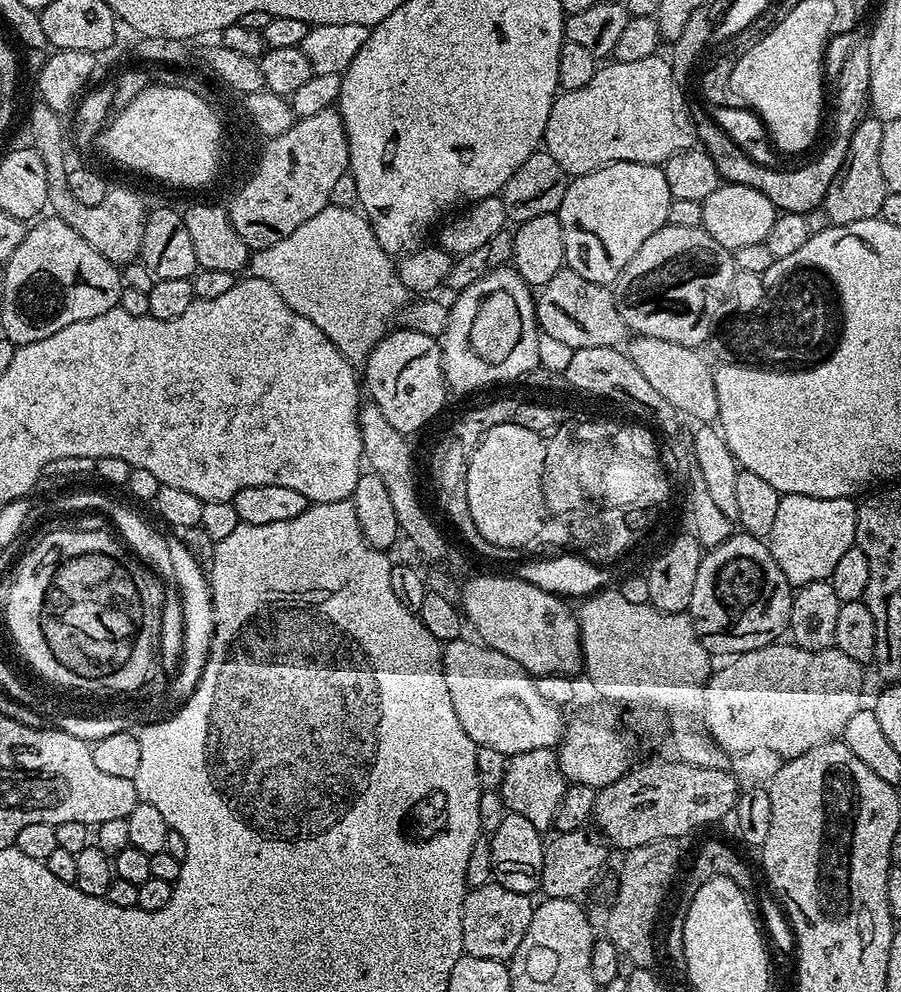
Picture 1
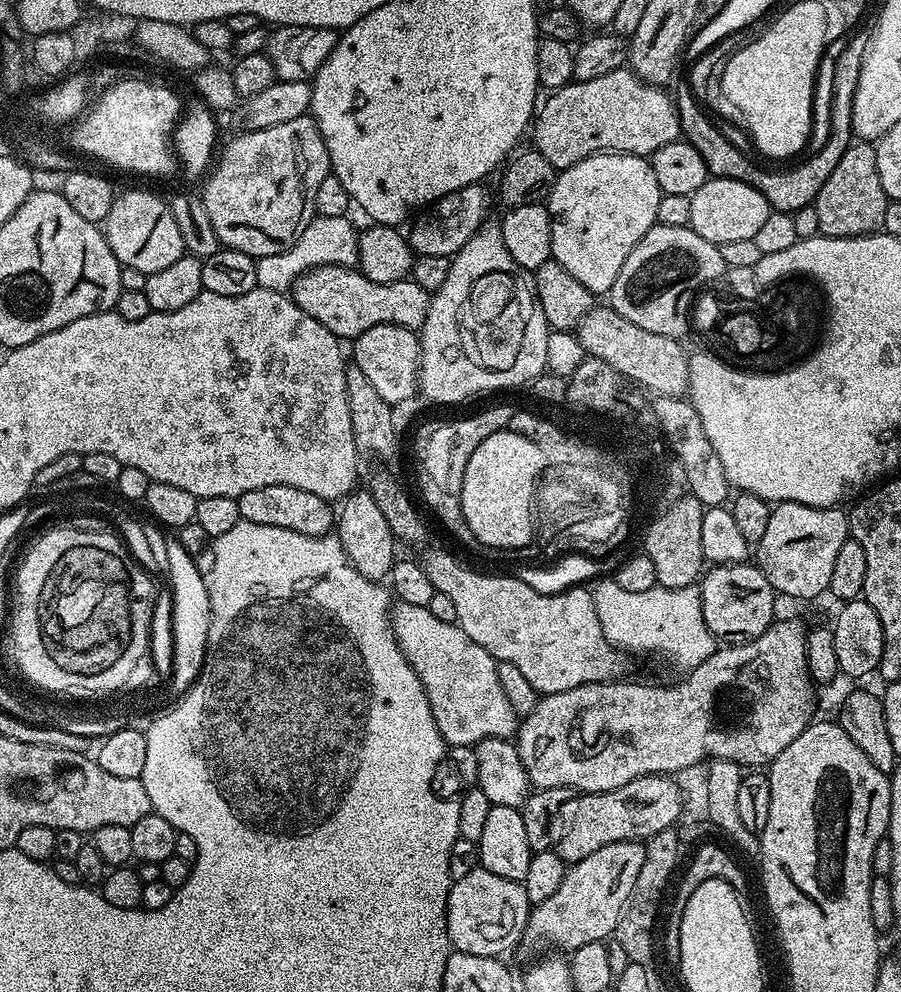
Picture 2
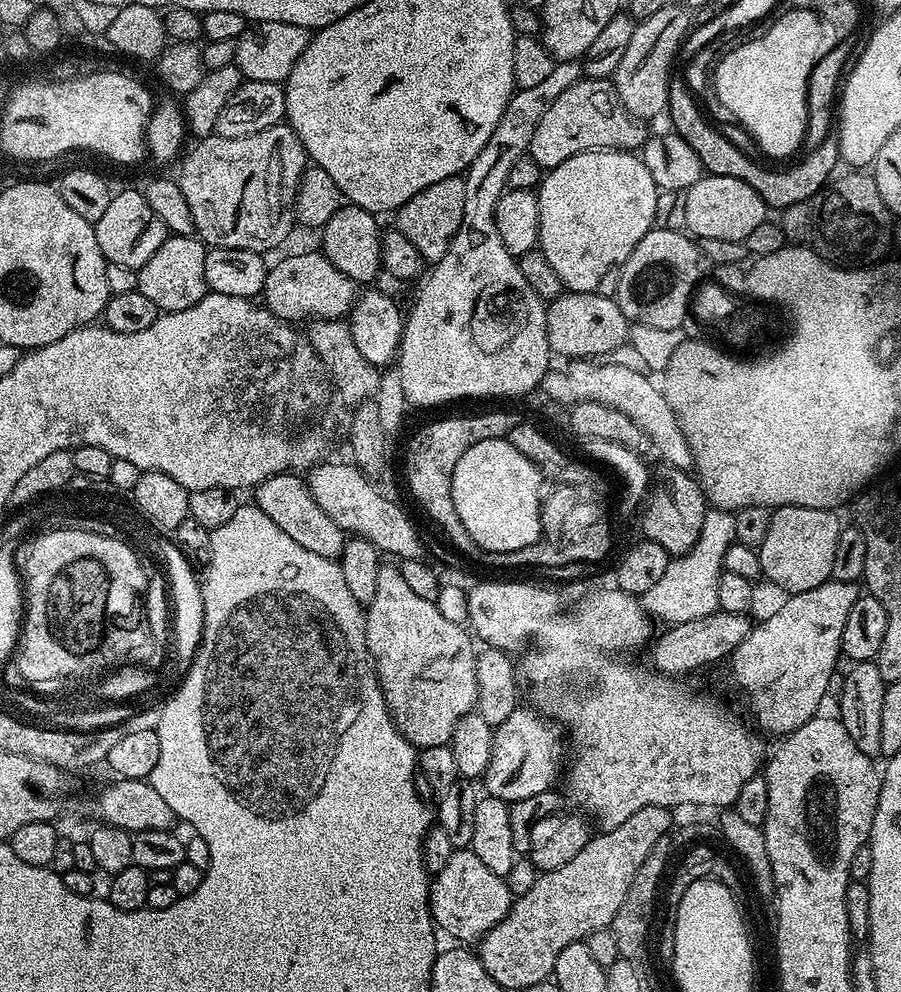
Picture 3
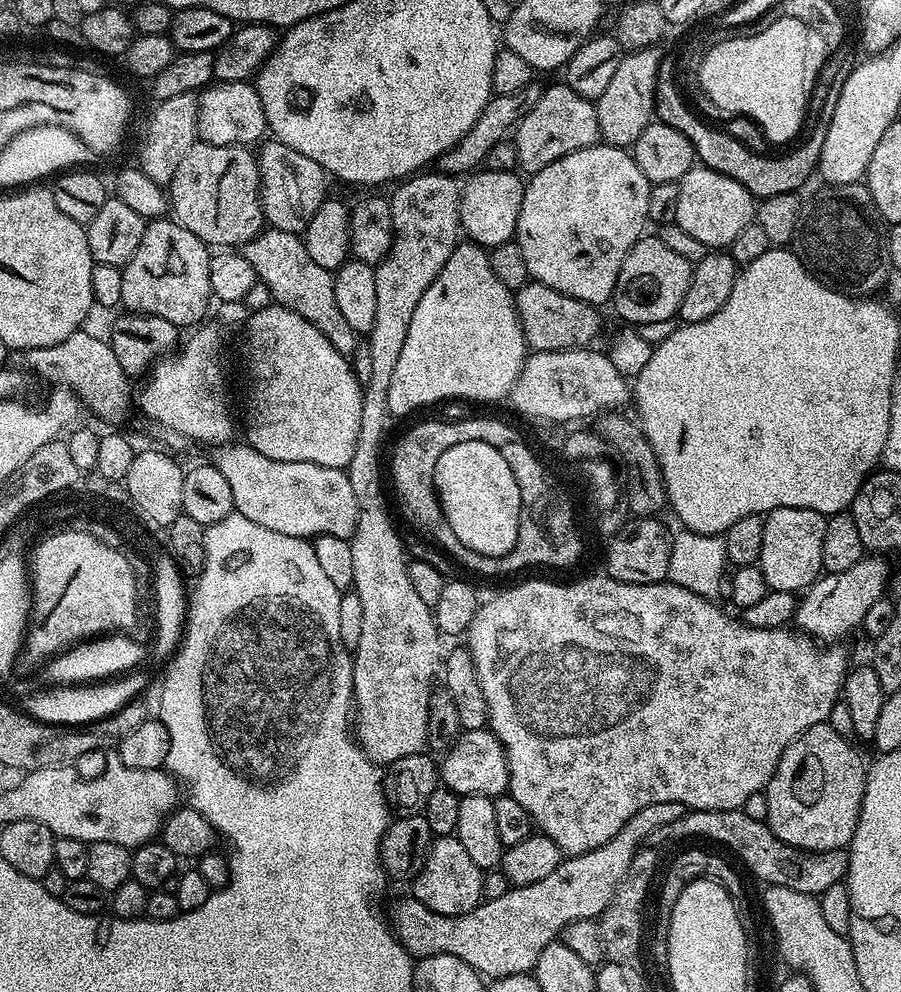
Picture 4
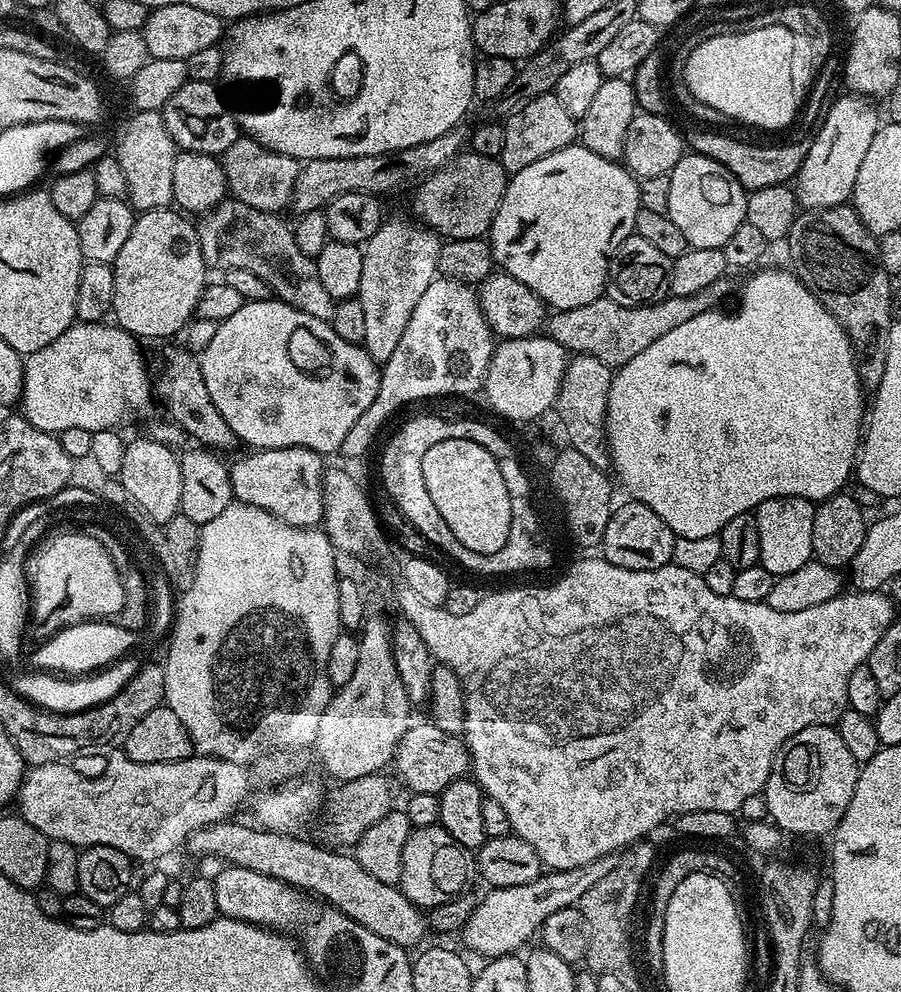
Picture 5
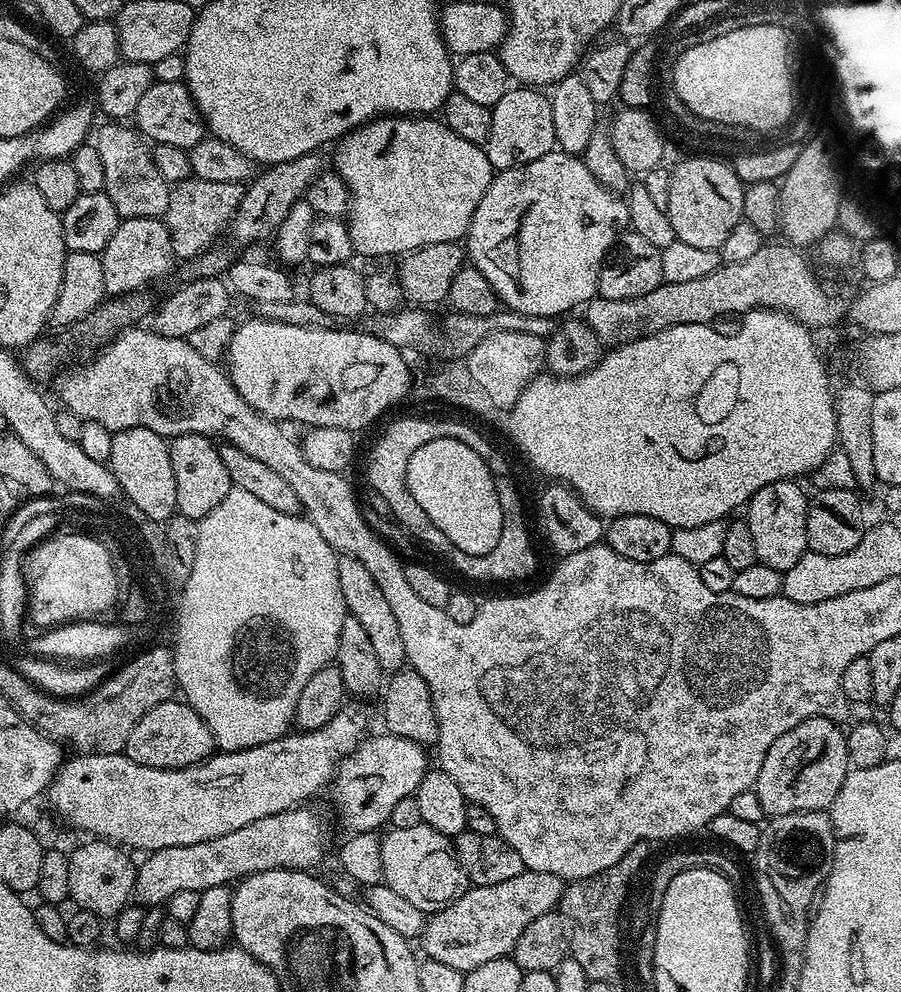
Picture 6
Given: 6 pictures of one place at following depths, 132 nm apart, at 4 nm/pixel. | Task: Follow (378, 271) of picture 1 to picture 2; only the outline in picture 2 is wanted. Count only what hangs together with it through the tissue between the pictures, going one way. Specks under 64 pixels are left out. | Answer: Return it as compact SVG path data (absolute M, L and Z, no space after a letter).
M347 215L313 216L306 230L302 230L302 238L298 238L298 242L290 246L290 250L282 250L282 254L270 254L256 260L259 287L275 288L278 292L287 293L301 275L311 271L317 265L355 265L358 254L358 228L355 228L349 220Z

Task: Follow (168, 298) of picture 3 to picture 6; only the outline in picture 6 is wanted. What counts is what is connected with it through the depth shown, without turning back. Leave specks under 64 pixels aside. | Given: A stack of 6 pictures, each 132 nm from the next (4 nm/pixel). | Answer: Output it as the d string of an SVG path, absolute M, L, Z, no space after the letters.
M160 218L121 219L118 230L110 234L104 251L99 253L102 262L102 282L109 297L125 296L147 289L147 284L160 280L172 268L174 253L168 228Z

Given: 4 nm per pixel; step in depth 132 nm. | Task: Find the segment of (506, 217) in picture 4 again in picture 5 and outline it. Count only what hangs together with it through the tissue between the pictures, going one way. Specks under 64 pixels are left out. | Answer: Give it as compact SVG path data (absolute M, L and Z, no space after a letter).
M471 150L454 157L444 168L425 176L423 180L415 185L416 193L412 196L412 204L419 216L428 228L441 237L451 240L478 239L487 237L488 229L494 222L494 214L502 202L502 196L508 185L509 173L505 172L500 165L499 159L490 156L479 156Z

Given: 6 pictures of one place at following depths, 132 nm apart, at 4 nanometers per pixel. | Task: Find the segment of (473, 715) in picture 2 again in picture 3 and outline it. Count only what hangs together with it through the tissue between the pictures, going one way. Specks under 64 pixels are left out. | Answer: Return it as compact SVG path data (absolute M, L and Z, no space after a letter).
M381 567L378 590L366 605L368 654L396 729L417 750L451 745L454 726L476 708L477 649L472 648L473 637L464 630L442 618L433 601L411 592L399 567Z

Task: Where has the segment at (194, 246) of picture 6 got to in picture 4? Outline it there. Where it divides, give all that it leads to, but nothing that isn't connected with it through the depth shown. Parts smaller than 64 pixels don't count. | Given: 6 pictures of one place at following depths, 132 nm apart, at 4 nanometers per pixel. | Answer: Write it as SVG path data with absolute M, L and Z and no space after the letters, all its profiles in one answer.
M265 227L249 244L243 245L242 253L255 273L255 279L269 288L269 294L275 303L281 308L294 310L294 314L318 326L318 330L322 330L322 334L330 338L330 346L334 346L334 350L347 357L355 353L358 334L350 326L346 326L346 318L342 318L342 310L338 310L338 301L334 298L333 273L317 266L310 259L310 254L306 254L304 241L297 233Z

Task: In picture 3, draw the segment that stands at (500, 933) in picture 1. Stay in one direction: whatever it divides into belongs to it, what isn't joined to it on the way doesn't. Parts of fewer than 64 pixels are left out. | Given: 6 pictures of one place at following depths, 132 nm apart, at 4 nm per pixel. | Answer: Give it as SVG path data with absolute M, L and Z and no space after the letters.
M471 847L452 851L446 866L431 877L428 890L428 905L432 911L432 923L441 933L453 936L453 941L479 941L512 909L513 894L508 889L505 877L494 874L494 870L482 863L482 858L474 854Z

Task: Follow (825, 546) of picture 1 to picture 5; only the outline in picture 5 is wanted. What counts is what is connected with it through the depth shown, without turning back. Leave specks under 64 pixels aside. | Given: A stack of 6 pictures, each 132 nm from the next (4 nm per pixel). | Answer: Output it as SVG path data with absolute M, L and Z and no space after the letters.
M779 496L762 502L754 510L758 522L758 550L760 562L774 577L794 574L801 566L813 559L814 514L817 505L806 498Z

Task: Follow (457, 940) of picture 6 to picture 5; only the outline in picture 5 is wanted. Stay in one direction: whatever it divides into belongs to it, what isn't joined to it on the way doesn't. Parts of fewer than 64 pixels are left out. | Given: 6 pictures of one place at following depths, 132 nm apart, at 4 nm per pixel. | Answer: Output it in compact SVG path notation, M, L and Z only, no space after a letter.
M611 852L602 858L594 858L594 862L586 862L581 868L570 870L548 870L534 882L526 886L506 886L505 888L488 888L485 896L477 903L476 909L464 924L462 937L464 944L472 952L477 952L483 958L510 956L519 953L520 947L541 931L546 918L558 910L566 910L579 905L582 894L595 886L606 874L618 867L620 852Z

